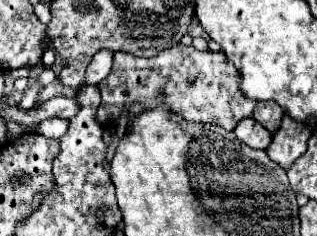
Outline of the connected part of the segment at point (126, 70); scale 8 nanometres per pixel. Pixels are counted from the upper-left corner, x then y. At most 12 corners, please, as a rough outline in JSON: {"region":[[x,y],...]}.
{"region":[[182,43],[150,59],[120,51],[96,119],[162,103],[234,131],[256,101],[222,51]]}

